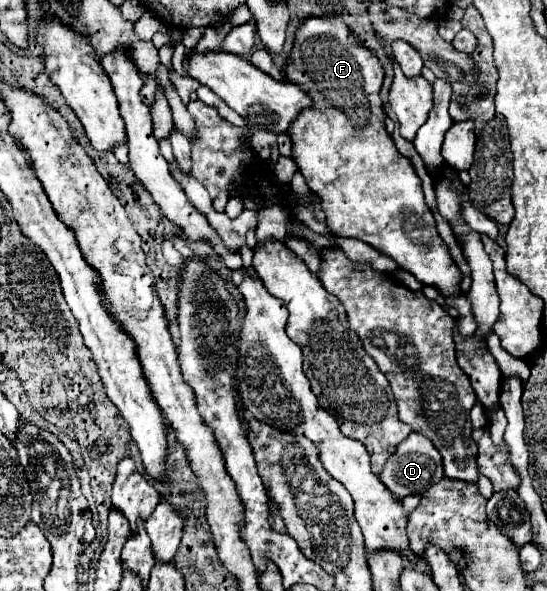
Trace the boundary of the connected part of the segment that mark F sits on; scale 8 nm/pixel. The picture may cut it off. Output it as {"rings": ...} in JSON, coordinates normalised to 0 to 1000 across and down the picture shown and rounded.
{"rings":[[[561,30],[539,58],[536,85],[521,108],[521,129],[554,149],[572,176],[547,190],[532,206],[525,230],[536,240],[532,267],[547,281],[547,291],[561,305],[561,315],[587,335],[587,349],[598,362],[598,382],[612,399],[653,403],[678,413],[686,423],[715,433],[737,457],[751,460],[766,477],[795,484],[810,501],[835,501],[843,460],[824,440],[821,423],[795,386],[795,369],[777,345],[770,305],[759,294],[751,274],[733,264],[704,220],[704,190],[693,166],[693,152],[704,132],[693,98],[656,74],[631,37],[609,37],[594,30]]]}

